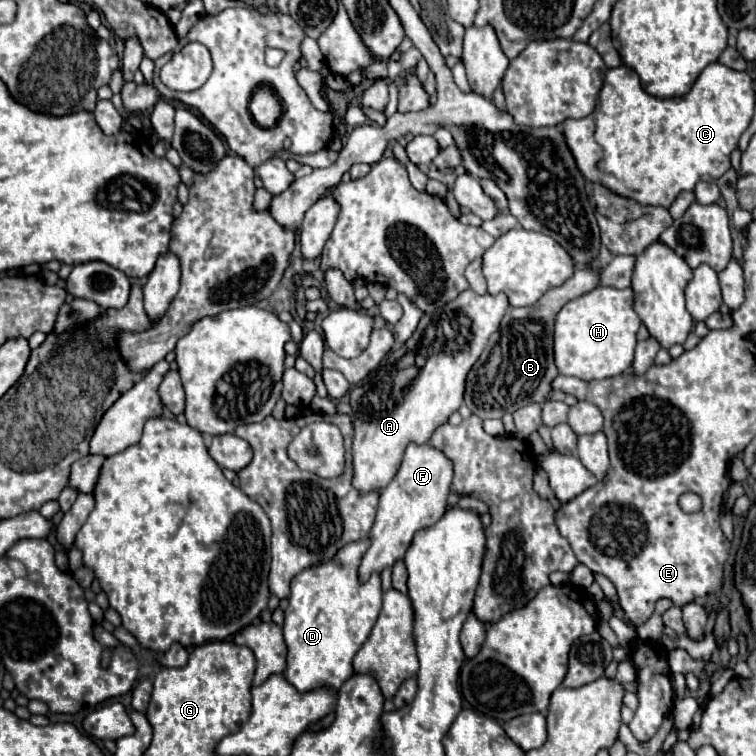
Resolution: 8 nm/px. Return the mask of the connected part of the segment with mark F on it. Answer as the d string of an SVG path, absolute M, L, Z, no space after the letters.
M410 443L404 455L404 461L394 475L394 479L388 483L388 487L380 493L380 505L376 523L370 529L372 545L364 553L362 565L360 565L360 581L366 581L374 571L382 571L384 567L392 567L398 559L404 557L406 549L412 543L412 537L418 529L432 527L446 511L446 501L450 495L452 485L452 461L432 445L424 443Z

